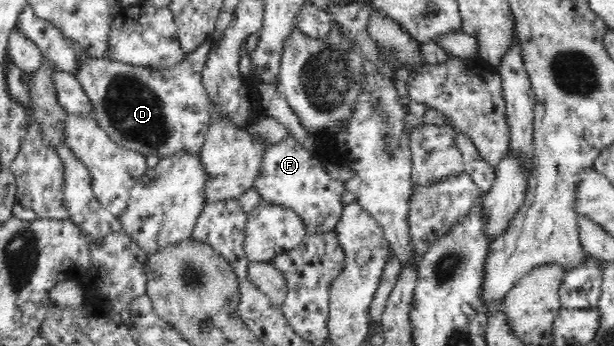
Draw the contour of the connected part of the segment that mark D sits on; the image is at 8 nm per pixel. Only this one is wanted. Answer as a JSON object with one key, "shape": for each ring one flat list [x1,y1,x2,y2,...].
{"shape":[[208,40,176,67,159,70,123,64,106,57,88,58,75,77,90,100,94,120,120,146,158,159,179,153,201,155,211,124,211,101,202,85,201,73,212,49,213,41]]}

